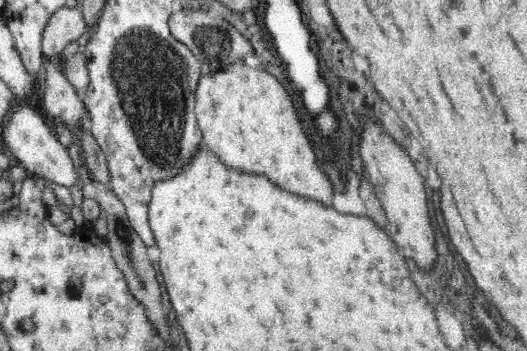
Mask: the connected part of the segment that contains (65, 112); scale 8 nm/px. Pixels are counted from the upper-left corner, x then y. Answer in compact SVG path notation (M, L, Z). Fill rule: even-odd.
M42 55L42 65L45 67L45 91L46 99L40 103L42 111L49 113L55 120L61 121L71 130L86 131L89 129L87 121L88 113L82 98L66 78L59 61Z

